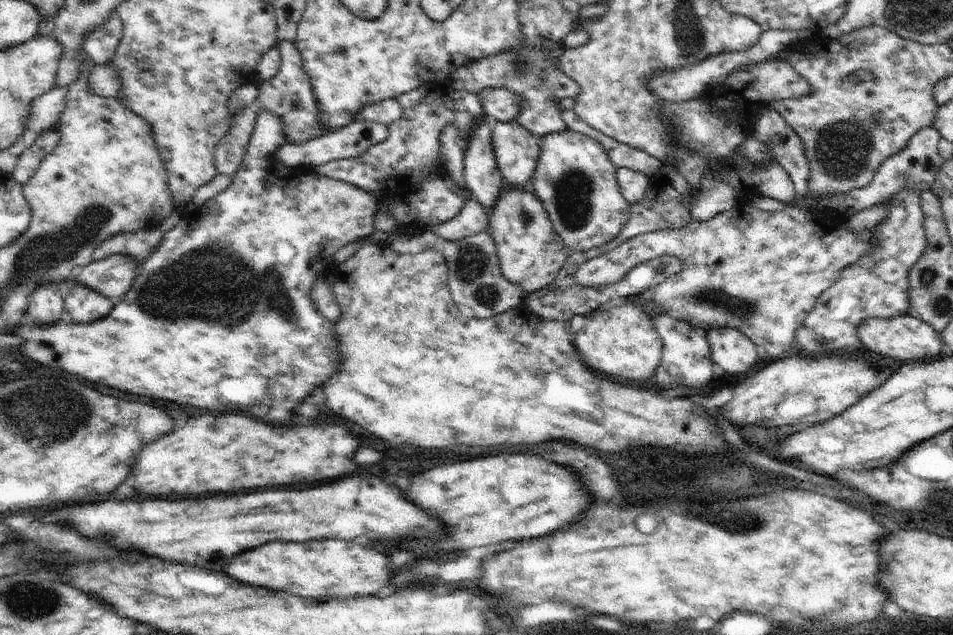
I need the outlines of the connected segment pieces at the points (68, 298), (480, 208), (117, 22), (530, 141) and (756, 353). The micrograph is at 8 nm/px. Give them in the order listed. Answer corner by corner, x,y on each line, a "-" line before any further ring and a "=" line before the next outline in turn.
70,281
70,289
64,296
66,319
74,322
94,322
104,318
119,301
97,293
92,287
=
472,197
452,220
438,225
430,230
432,233
443,236
446,240
455,241
479,233
489,226
491,208
485,207
=
115,15
99,29
89,33
83,42
83,48
94,65
107,65
114,59
115,50
123,38
123,29
122,19
=
512,119
496,122
492,142
506,187
532,187
533,174
541,153
541,138
=
708,329
704,335
711,346
712,360
716,362
720,368
725,370
726,375
746,374
748,371
756,371
756,369
750,370
750,368
752,368
754,364
758,364
758,362
764,358
758,347
747,336
744,336
742,332
737,331
736,329

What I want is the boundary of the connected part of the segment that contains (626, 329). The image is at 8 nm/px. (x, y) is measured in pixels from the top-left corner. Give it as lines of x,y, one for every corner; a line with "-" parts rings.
627,301
621,306
612,306
609,310
590,311
585,316
585,324
576,333
573,343
584,364
592,370
612,376
614,380
628,382
644,382
660,364
663,355
662,337
653,325
652,317
646,312

